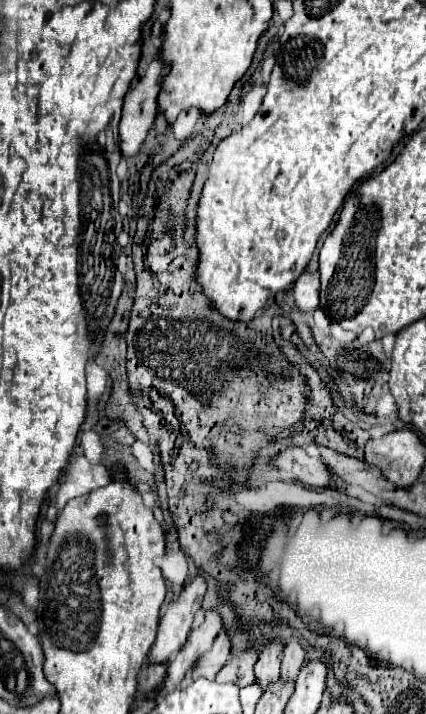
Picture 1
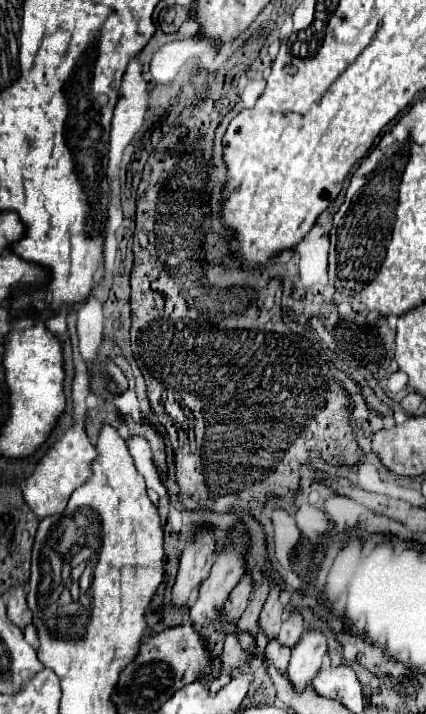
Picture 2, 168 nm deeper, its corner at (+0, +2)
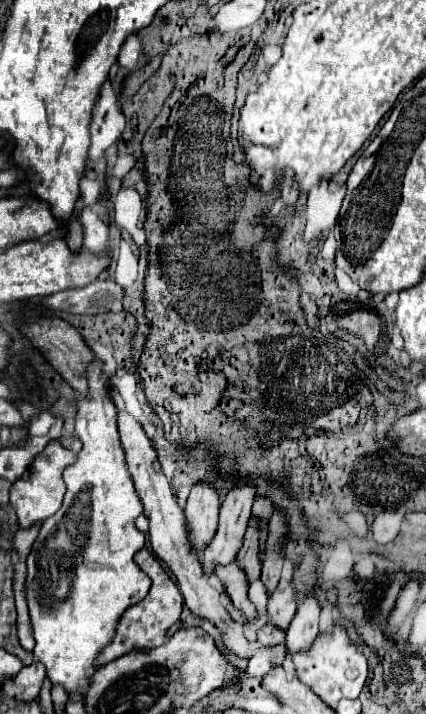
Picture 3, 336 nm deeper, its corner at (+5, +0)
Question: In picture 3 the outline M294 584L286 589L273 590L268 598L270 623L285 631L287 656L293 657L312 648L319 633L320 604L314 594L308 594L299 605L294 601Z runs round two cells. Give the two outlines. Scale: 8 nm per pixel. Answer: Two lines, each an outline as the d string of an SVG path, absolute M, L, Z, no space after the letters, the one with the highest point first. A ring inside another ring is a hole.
M291 584L286 589L273 590L272 596L268 598L267 613L269 621L282 631L288 630L288 626L290 626L297 611L294 592L294 584Z
M308 594L299 605L296 614L285 630L285 645L287 656L293 657L298 653L305 653L312 648L319 633L319 600L314 594Z

